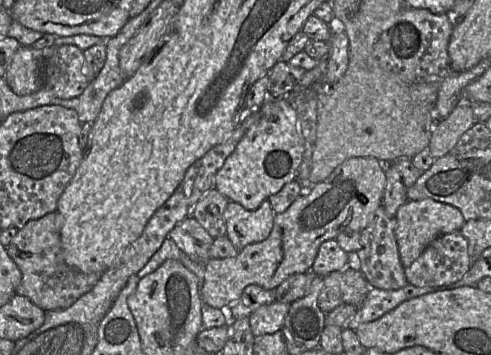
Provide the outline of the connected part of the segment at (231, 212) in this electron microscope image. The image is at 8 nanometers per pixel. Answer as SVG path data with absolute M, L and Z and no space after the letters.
M268 200L255 210L247 210L237 202L228 201L223 214L226 236L238 251L251 243L263 241L271 233L274 215Z

